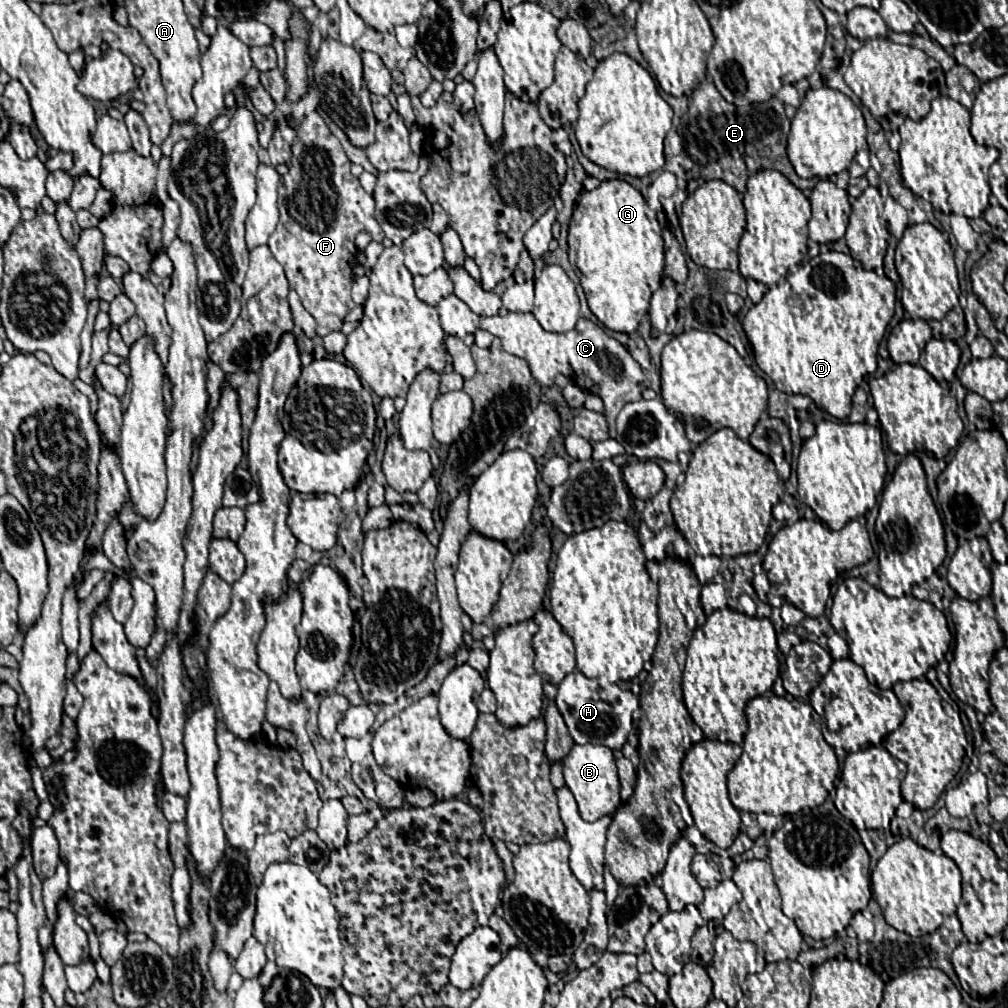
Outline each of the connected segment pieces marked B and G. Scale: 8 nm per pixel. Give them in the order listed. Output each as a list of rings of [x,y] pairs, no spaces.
[[[575,744],[567,758],[563,760],[563,774],[565,774],[565,784],[573,792],[575,802],[579,806],[579,814],[587,822],[595,822],[601,816],[609,816],[617,810],[621,804],[619,796],[619,776],[617,776],[617,766],[613,752],[601,744]]]
[[[605,180],[595,190],[583,192],[569,224],[567,243],[569,260],[583,275],[580,277],[580,284],[597,320],[615,332],[635,332],[641,318],[649,310],[651,294],[661,285],[665,267],[657,213],[648,206],[641,192],[623,180]]]

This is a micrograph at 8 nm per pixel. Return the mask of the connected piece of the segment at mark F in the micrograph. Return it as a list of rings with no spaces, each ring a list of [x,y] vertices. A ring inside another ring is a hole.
[[[317,112],[305,114],[305,118],[297,124],[297,138],[291,146],[289,172],[285,180],[279,184],[279,224],[277,230],[269,238],[269,248],[275,260],[285,268],[287,280],[291,288],[299,294],[305,310],[317,320],[317,334],[325,336],[329,332],[341,330],[345,316],[355,308],[351,300],[351,284],[353,284],[353,268],[357,264],[355,254],[355,236],[359,232],[371,234],[373,240],[381,242],[385,234],[375,220],[375,200],[369,192],[365,192],[359,180],[351,174],[351,160],[341,148],[341,142],[331,134],[325,120]]]

